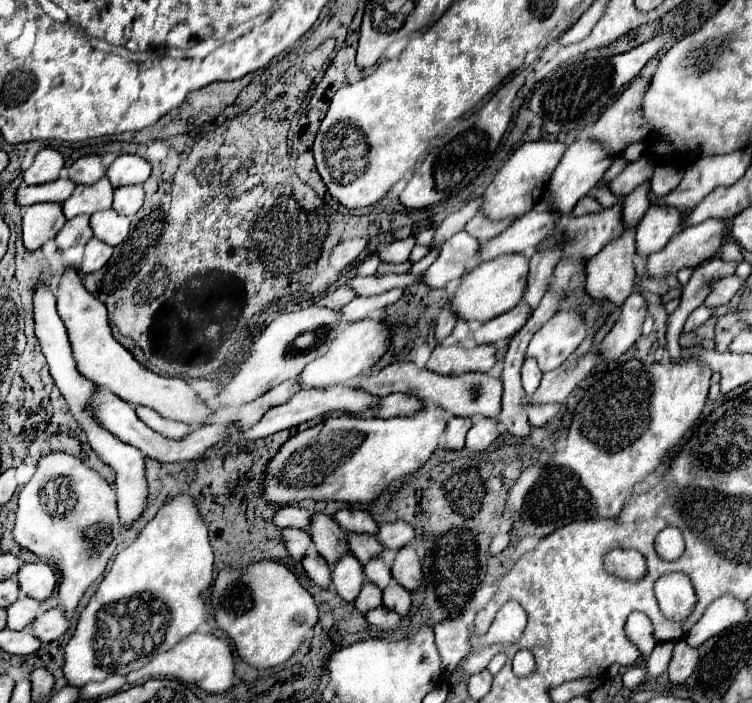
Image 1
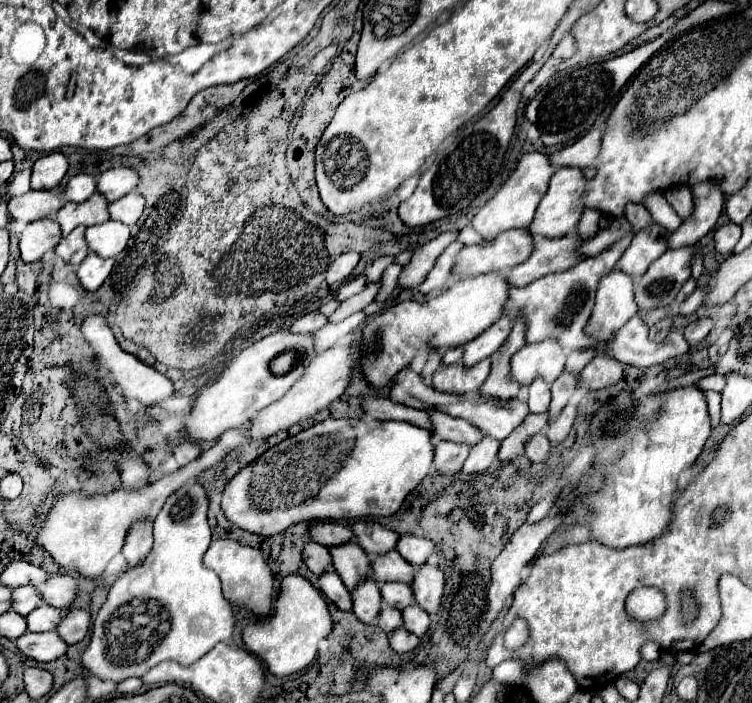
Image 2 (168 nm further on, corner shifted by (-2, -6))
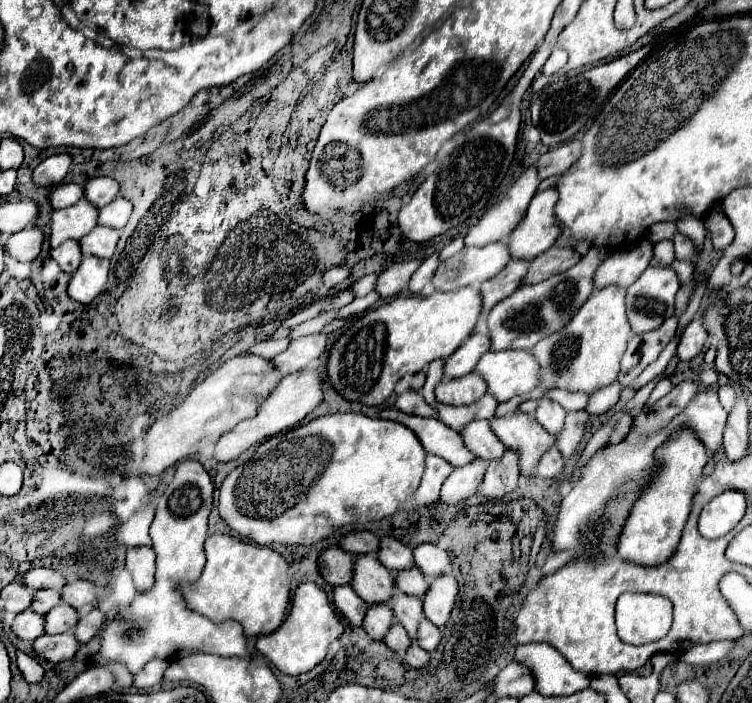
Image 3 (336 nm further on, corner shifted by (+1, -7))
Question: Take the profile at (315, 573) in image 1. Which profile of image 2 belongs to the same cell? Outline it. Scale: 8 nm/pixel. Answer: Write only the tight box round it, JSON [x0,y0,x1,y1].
[319,571,353,611]

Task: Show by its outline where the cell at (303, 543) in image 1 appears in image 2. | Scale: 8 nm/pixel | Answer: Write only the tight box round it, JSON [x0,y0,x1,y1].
[303,541,333,575]

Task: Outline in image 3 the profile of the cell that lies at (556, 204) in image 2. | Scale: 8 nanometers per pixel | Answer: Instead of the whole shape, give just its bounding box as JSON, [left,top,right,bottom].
[508,186,562,260]

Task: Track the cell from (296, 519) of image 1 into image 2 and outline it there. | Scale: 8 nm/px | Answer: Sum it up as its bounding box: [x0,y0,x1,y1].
[311,523,355,547]

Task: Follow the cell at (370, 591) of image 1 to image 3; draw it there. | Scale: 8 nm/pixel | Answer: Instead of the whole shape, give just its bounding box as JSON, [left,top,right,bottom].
[384,622,412,654]

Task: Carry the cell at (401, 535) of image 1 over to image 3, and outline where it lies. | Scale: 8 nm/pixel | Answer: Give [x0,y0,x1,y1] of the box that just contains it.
[414,544,450,578]

